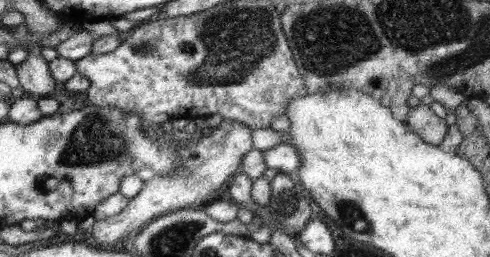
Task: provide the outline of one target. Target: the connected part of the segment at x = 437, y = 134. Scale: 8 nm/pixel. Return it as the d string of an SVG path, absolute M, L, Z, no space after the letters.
M427 104L412 107L408 112L406 123L416 133L420 134L425 142L439 146L446 137L448 125L444 118L434 115L434 111Z

